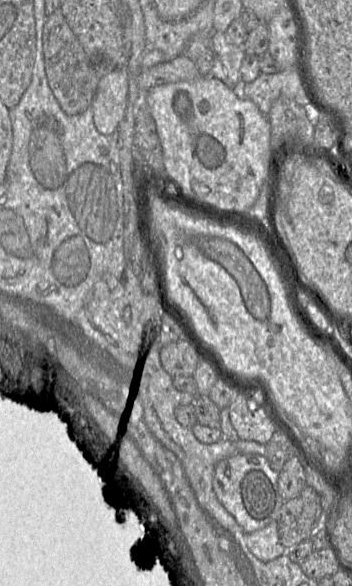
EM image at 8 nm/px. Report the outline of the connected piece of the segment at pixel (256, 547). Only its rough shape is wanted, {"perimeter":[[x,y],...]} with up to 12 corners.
{"perimeter":[[276,521],[245,533],[250,551],[261,561],[287,553]]}

